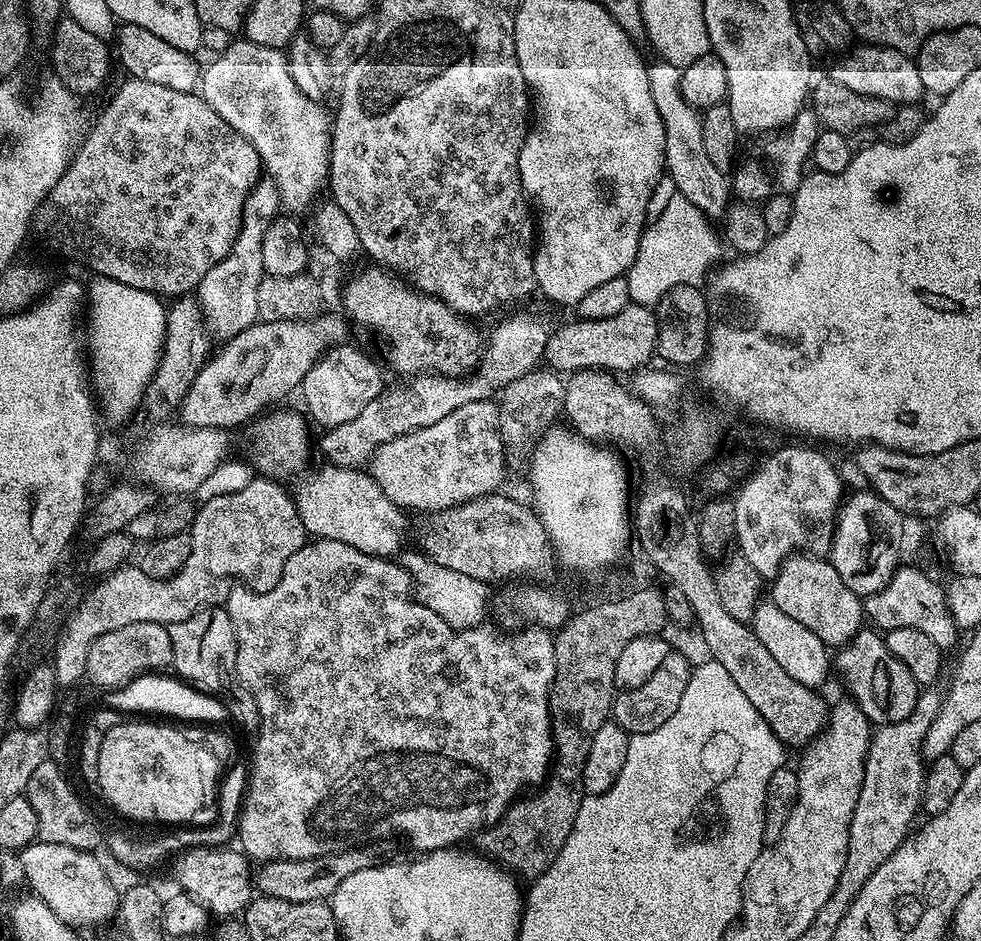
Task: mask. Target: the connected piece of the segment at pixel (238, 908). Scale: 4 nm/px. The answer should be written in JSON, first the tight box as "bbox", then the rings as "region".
{"bbox":[170,846,254,918],"region":[[[211,846],[189,847],[180,852],[170,866],[181,893],[198,901],[213,917],[232,918],[243,913],[254,899],[254,868],[243,851],[222,851],[226,850]]]}

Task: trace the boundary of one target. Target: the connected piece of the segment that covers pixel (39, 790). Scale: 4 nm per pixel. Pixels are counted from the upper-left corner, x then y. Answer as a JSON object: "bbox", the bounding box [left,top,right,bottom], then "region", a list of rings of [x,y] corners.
{"bbox":[26,758,102,852],"region":[[[49,758],[34,770],[28,783],[26,793],[30,806],[34,806],[34,814],[38,814],[38,837],[45,844],[58,846],[74,846],[83,852],[92,852],[101,847],[102,831],[96,825],[94,817],[88,813],[88,808],[76,797],[74,789],[68,785],[64,772],[55,759]]]}

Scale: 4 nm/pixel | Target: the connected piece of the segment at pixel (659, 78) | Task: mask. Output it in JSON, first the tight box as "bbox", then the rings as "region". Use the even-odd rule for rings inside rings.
{"bbox":[648,59,730,217],"region":[[[661,59],[655,63],[648,64],[648,77],[654,94],[654,106],[658,114],[662,114],[662,130],[666,130],[666,174],[674,182],[677,193],[690,198],[690,202],[694,202],[694,206],[698,206],[704,216],[723,217],[730,207],[730,184],[725,173],[720,172],[718,166],[714,166],[714,162],[710,162],[710,157],[706,155],[702,142],[702,115],[682,98],[681,69]]]}

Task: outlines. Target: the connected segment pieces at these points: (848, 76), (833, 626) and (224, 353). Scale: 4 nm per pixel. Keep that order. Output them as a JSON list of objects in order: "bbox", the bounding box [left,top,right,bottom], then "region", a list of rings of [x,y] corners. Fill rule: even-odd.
[{"bbox":[830,43,926,106],"region":[[[861,43],[851,50],[845,51],[842,58],[833,66],[830,79],[846,86],[846,90],[854,90],[854,94],[877,96],[889,100],[897,106],[902,104],[920,104],[926,96],[919,68],[915,59],[907,52],[899,52],[897,48],[884,48],[881,44]]]},{"bbox":[771,554,865,646],"region":[[[793,554],[784,561],[771,584],[771,603],[776,604],[782,614],[802,622],[806,630],[814,630],[814,634],[818,634],[824,644],[843,646],[861,631],[865,619],[861,597],[856,596],[854,590],[846,586],[846,582],[842,582],[831,559],[816,554]]]},{"bbox":[178,315,350,430],"region":[[[317,315],[311,320],[279,320],[278,322],[257,322],[237,336],[225,341],[220,353],[213,355],[194,378],[190,390],[178,405],[178,416],[190,428],[222,428],[233,430],[246,420],[253,421],[261,415],[267,404],[276,404],[284,399],[288,392],[301,387],[306,374],[313,368],[324,353],[349,339],[350,324],[343,315]]]}]

